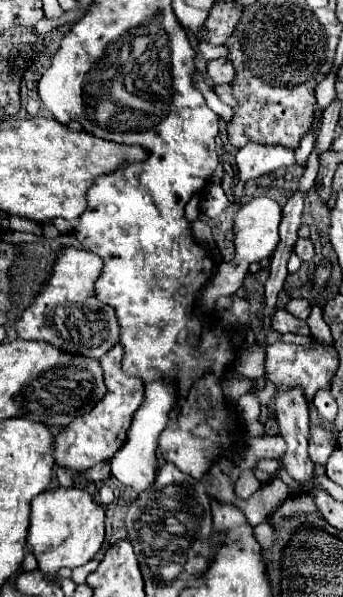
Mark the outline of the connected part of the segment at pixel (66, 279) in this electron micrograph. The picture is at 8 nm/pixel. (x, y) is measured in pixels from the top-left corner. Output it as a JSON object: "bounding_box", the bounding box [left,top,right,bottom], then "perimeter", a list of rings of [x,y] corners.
{"bounding_box":[17,248,117,358],"perimeter":[[[65,248],[57,254],[53,274],[43,286],[41,294],[17,320],[17,332],[25,340],[45,340],[61,346],[73,354],[85,354],[103,358],[109,346],[117,344],[117,320],[109,306],[101,306],[93,294],[97,276],[101,274],[103,262],[93,252]]]}

